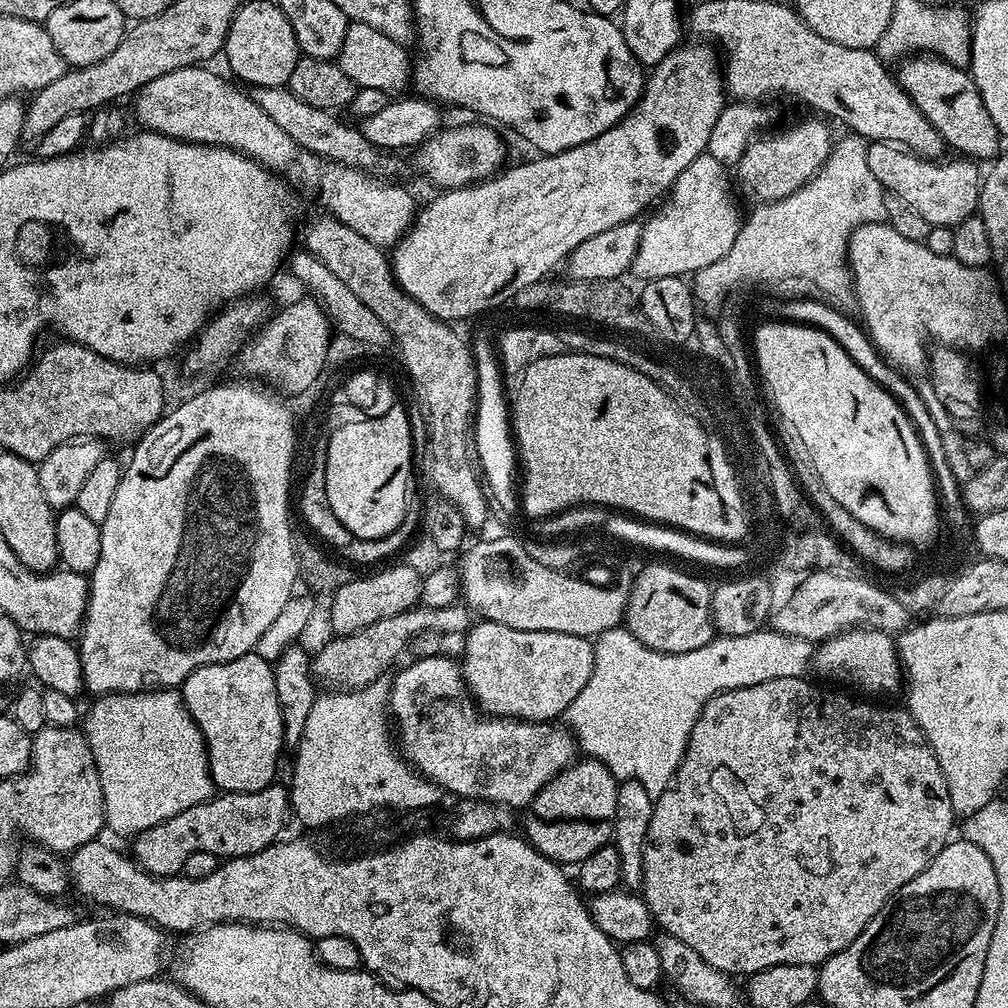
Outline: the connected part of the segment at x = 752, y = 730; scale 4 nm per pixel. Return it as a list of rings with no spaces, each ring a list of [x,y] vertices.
[[[804,676],[774,678],[770,682],[762,682],[758,686],[746,686],[745,688],[719,692],[717,696],[710,698],[710,702],[706,702],[706,706],[700,711],[700,717],[698,722],[694,722],[694,730],[688,739],[688,748],[684,751],[684,757],[676,771],[676,777],[673,778],[665,792],[655,797],[652,806],[648,841],[644,847],[642,895],[653,921],[659,927],[661,924],[664,927],[661,929],[667,935],[678,938],[680,944],[691,946],[698,954],[698,958],[702,958],[706,962],[710,962],[710,966],[728,973],[729,977],[737,978],[736,976],[741,976],[741,978],[747,978],[756,972],[783,964],[819,966],[834,954],[838,954],[846,946],[850,946],[850,942],[854,942],[854,938],[858,938],[858,934],[862,934],[862,930],[870,922],[870,918],[874,918],[874,914],[878,914],[878,910],[882,910],[884,903],[902,886],[906,886],[906,882],[910,882],[910,878],[914,878],[918,874],[922,874],[922,870],[926,870],[928,863],[943,850],[945,844],[949,843],[950,837],[953,835],[953,833],[951,834],[952,820],[954,821],[954,813],[950,806],[950,790],[946,790],[946,778],[942,774],[942,766],[938,766],[938,758],[934,754],[934,750],[928,745],[923,730],[920,729],[915,718],[909,714],[907,707],[883,708],[880,704],[867,704],[864,700],[855,700],[852,696],[843,696],[840,692],[827,692],[826,689],[811,684],[808,678]]]

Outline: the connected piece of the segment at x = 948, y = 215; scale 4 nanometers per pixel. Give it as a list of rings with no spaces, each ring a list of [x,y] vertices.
[[[887,140],[869,143],[866,157],[871,173],[884,187],[885,193],[898,194],[898,198],[902,198],[917,214],[922,214],[926,222],[955,228],[977,211],[982,183],[982,168],[977,161],[967,158],[925,160],[907,148],[889,144]]]

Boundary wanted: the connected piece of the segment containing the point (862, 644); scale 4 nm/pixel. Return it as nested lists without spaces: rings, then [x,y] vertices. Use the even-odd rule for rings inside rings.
[[[849,628],[846,632],[839,632],[829,640],[823,641],[814,652],[814,668],[824,676],[833,676],[852,688],[861,688],[864,692],[892,692],[902,684],[902,665],[898,644],[887,632],[875,632],[872,628]]]

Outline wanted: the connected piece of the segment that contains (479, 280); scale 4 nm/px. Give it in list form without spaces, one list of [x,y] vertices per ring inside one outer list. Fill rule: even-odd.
[[[708,42],[696,43],[700,44],[681,43],[668,52],[666,58],[662,58],[662,62],[655,64],[651,71],[647,73],[644,81],[644,92],[641,94],[640,101],[638,101],[635,108],[627,112],[613,128],[598,134],[598,138],[574,146],[565,152],[540,154],[535,157],[537,160],[528,160],[525,164],[514,165],[513,168],[505,167],[496,175],[480,181],[479,184],[467,184],[464,188],[449,188],[436,194],[440,196],[434,197],[425,208],[423,205],[417,211],[416,218],[412,221],[412,226],[408,229],[407,234],[391,249],[392,272],[402,291],[420,303],[430,314],[445,322],[456,322],[454,320],[464,320],[467,316],[476,316],[479,312],[488,312],[491,308],[506,303],[507,300],[509,303],[519,291],[525,290],[526,286],[551,277],[553,275],[552,271],[563,260],[565,263],[571,257],[574,249],[582,242],[586,242],[586,238],[594,238],[594,234],[602,234],[602,230],[610,230],[622,222],[637,219],[641,215],[639,212],[651,200],[657,199],[656,201],[659,201],[669,191],[678,176],[682,174],[682,170],[694,162],[699,155],[707,153],[710,130],[714,130],[714,122],[718,122],[722,110],[726,107],[726,89],[722,68],[718,60],[716,64],[716,56],[712,53],[713,45]]]

